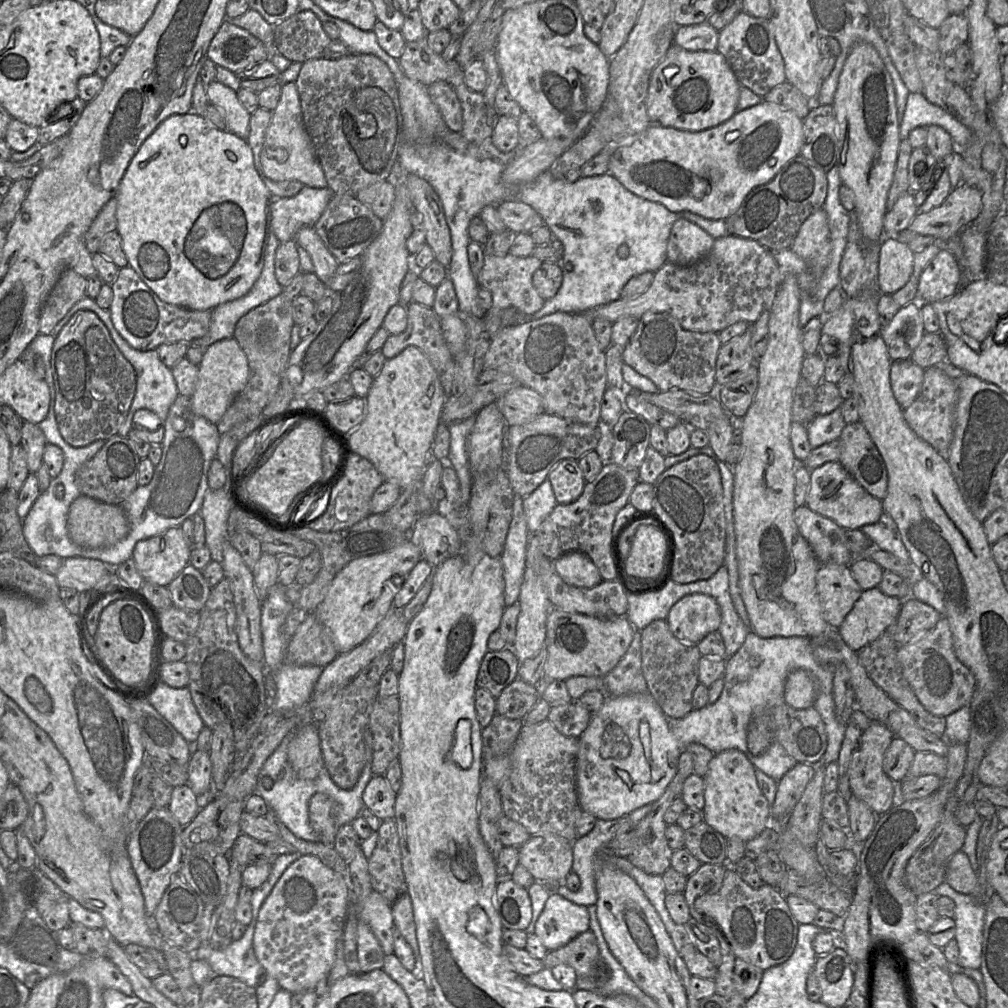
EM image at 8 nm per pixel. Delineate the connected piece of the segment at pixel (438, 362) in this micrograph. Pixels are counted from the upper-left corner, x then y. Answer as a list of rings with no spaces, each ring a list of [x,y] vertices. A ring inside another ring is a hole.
[[[412,301],[407,305],[407,325],[403,332],[390,335],[381,351],[386,359],[400,354],[408,346],[418,347],[438,374],[454,367],[454,357],[444,339],[441,322],[432,307]]]

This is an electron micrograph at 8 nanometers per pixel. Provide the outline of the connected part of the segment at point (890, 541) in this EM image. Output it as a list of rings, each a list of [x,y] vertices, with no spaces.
[[[883,513],[876,523],[865,525],[860,530],[877,548],[893,554],[904,563],[911,563],[898,527],[888,514]]]

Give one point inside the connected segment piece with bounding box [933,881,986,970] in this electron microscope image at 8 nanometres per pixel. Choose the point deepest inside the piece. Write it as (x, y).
(969, 917)

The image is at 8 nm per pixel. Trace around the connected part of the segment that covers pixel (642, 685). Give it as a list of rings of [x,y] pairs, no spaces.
[[[636,630],[631,645],[619,663],[603,679],[608,696],[648,692],[642,671],[641,632]]]

